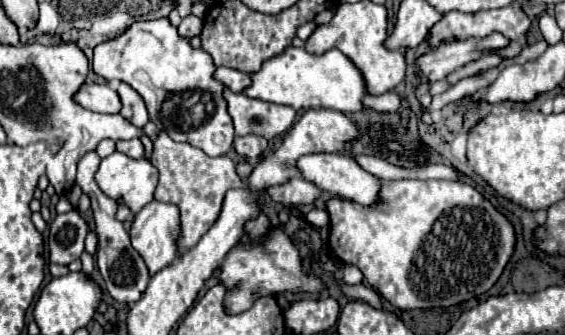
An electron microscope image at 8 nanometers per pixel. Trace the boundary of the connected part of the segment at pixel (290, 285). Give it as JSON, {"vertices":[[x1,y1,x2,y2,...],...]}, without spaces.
{"vertices":[[277,229,267,239,261,239,261,245,251,243,247,239,241,241,237,247,233,247,233,251,229,251,229,255,223,259,221,267,223,267,221,283,225,283,229,289,233,289,235,285,241,285,239,289,233,289,229,293,229,299,225,299,229,313,241,313,241,311,249,309,253,299,257,299,261,295,277,295,283,291,319,293,319,289,323,287,321,279,303,275,299,251,297,251,295,243,283,233,283,229]]}

